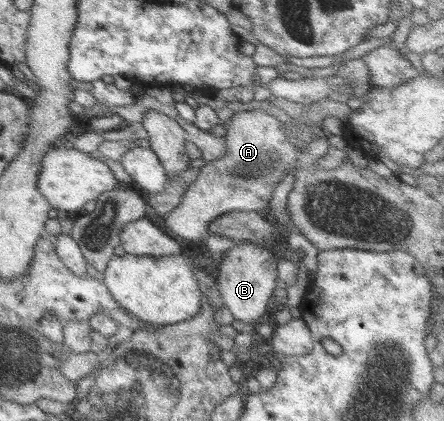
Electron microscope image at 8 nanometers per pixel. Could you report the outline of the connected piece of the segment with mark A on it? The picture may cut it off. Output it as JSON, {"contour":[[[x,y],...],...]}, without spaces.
{"contour":[[[263,110],[235,112],[235,114],[233,114],[233,116],[227,120],[225,131],[225,135],[223,135],[225,140],[225,153],[219,159],[207,161],[207,164],[199,168],[199,174],[197,174],[195,179],[192,179],[190,184],[186,185],[185,191],[183,192],[179,203],[166,216],[163,217],[163,225],[165,225],[165,229],[167,229],[167,231],[171,231],[175,237],[181,237],[181,239],[187,239],[187,241],[201,240],[207,236],[209,224],[217,217],[227,213],[228,211],[254,211],[259,212],[260,214],[265,213],[267,211],[268,201],[274,186],[283,177],[285,177],[285,173],[288,169],[294,169],[291,168],[291,166],[294,165],[295,161],[297,161],[299,158],[297,149],[295,149],[285,137],[285,134],[281,128],[281,123],[272,117],[271,114],[266,114]]]}

